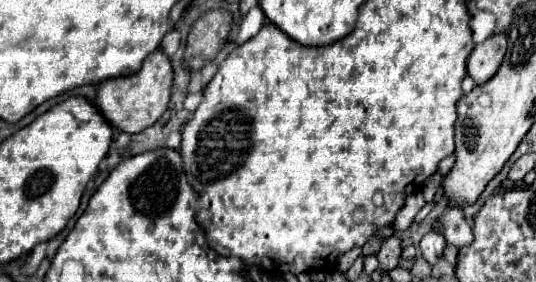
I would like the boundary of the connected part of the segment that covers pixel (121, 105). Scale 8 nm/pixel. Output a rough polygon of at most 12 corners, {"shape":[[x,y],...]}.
{"shape":[[160,49],[138,73],[100,83],[94,105],[134,135],[168,107],[172,65]]}

